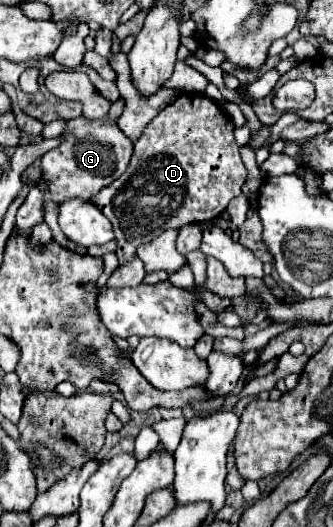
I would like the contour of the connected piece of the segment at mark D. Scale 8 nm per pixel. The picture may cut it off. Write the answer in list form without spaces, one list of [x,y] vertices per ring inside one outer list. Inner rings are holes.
[[[179,93],[169,107],[149,121],[143,135],[135,141],[135,151],[125,173],[109,187],[103,187],[93,197],[93,203],[97,203],[101,213],[113,223],[119,265],[125,265],[137,257],[139,245],[153,241],[163,231],[219,217],[227,209],[229,201],[241,193],[245,179],[247,169],[241,161],[239,145],[233,139],[233,121],[223,107],[203,93]]]

